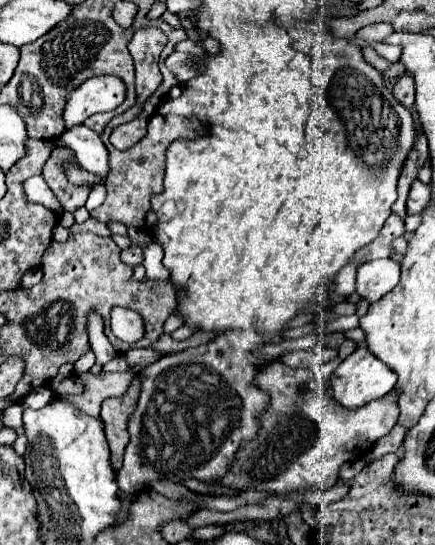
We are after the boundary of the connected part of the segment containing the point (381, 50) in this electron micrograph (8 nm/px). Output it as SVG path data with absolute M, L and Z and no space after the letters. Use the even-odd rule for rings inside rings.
M375 42L372 44L372 47L380 56L391 62L397 62L402 52L400 46L385 44L382 42Z

